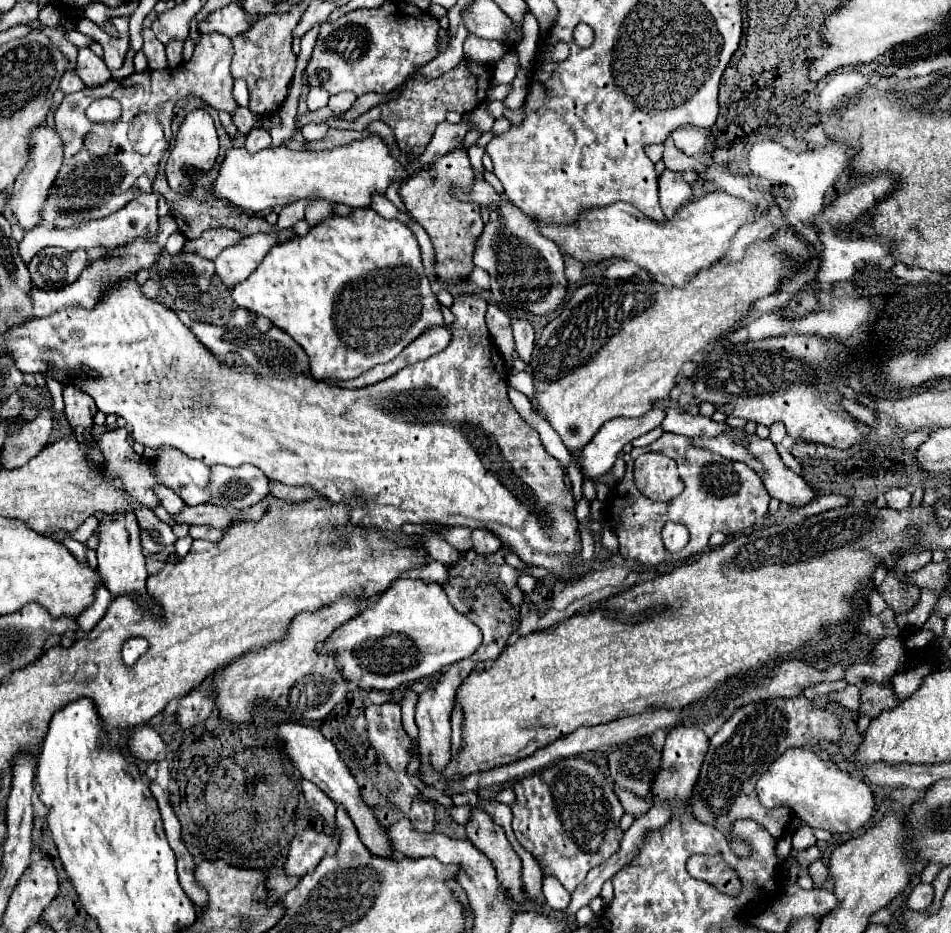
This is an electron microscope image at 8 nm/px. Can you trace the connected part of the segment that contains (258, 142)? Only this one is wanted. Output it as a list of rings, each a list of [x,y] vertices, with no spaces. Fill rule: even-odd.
[[[254,128],[246,136],[246,146],[244,148],[248,148],[248,152],[260,152],[268,146],[270,146],[270,134],[264,128]]]

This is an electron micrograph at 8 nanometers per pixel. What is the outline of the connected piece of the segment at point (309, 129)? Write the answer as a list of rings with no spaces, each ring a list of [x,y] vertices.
[[[306,124],[300,134],[304,140],[320,140],[324,134],[328,132],[328,126],[326,124]]]

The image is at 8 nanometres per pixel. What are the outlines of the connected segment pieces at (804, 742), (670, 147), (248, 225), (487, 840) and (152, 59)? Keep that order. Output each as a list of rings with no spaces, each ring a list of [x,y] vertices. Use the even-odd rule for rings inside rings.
[[[806,696],[796,698],[772,698],[756,704],[746,704],[738,708],[722,728],[710,738],[710,748],[702,764],[702,772],[692,796],[694,816],[702,822],[714,824],[718,830],[728,832],[732,822],[738,818],[750,818],[762,824],[772,836],[782,838],[794,814],[788,808],[768,810],[756,798],[756,780],[760,778],[766,764],[770,764],[778,754],[788,748],[808,746],[812,752],[828,760],[828,754],[818,748],[820,740],[840,740],[840,716],[834,708],[814,708]],[[764,748],[764,764],[762,764]]]
[[[670,138],[664,142],[664,158],[662,160],[664,160],[666,168],[682,168],[680,172],[684,172],[684,170],[696,170],[700,174],[704,172],[704,166],[696,158],[690,158],[684,152],[680,152]]]
[[[190,95],[177,102],[174,108],[174,116],[171,126],[173,137],[167,150],[168,153],[170,153],[174,147],[176,134],[183,117],[188,112],[198,108],[206,109],[214,120],[218,138],[220,138],[220,156],[217,156],[216,162],[209,173],[200,175],[200,180],[198,180],[194,192],[188,194],[188,196],[182,196],[182,194],[176,194],[176,192],[170,190],[170,186],[166,181],[166,176],[164,176],[164,163],[166,165],[168,158],[162,158],[159,164],[158,176],[156,176],[154,180],[153,192],[160,192],[160,194],[164,196],[166,202],[168,202],[168,206],[170,206],[170,214],[176,216],[178,230],[180,230],[188,240],[198,238],[198,236],[200,236],[202,232],[206,232],[208,228],[220,228],[220,226],[224,226],[224,228],[236,228],[238,232],[244,232],[244,236],[252,236],[252,234],[256,234],[256,232],[272,232],[274,226],[270,226],[264,218],[260,218],[260,216],[256,216],[256,214],[246,214],[242,208],[232,208],[232,206],[224,204],[224,200],[216,200],[216,196],[212,193],[210,189],[212,180],[216,180],[216,176],[218,176],[220,164],[224,162],[224,152],[226,152],[228,148],[232,148],[232,140],[230,140],[230,136],[226,134],[224,126],[220,124],[219,112],[205,104],[201,98]]]
[[[472,808],[472,820],[466,824],[468,840],[496,864],[496,876],[500,876],[500,884],[512,896],[514,902],[522,904],[526,900],[524,882],[522,882],[522,860],[512,850],[506,840],[504,830],[494,824],[494,820],[482,812],[480,808]]]
[[[144,30],[144,46],[142,46],[142,52],[148,58],[150,70],[164,70],[164,68],[168,68],[164,44],[154,36],[152,30]]]

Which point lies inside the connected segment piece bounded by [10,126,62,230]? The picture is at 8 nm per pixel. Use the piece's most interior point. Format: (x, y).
(31, 188)

